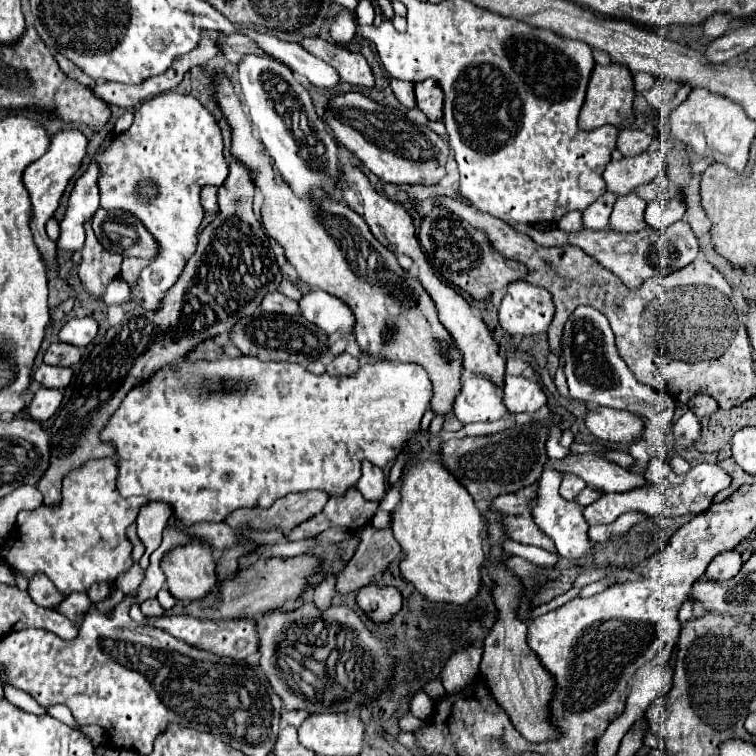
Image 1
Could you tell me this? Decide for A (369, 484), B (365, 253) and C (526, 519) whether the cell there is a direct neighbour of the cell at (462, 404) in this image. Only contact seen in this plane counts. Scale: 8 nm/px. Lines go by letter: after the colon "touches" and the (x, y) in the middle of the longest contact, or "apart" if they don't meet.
A: apart
B: touches (457, 394)
C: apart

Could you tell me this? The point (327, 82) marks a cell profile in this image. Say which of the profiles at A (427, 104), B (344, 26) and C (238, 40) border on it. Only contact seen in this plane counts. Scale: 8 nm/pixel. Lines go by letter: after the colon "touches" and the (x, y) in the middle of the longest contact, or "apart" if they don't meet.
A: apart
B: apart
C: touches (257, 44)

